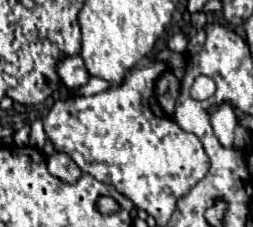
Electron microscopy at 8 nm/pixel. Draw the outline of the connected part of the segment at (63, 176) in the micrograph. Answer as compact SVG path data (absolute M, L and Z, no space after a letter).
M55 153L53 157L49 157L49 173L53 173L55 177L59 177L61 181L77 181L77 177L81 177L81 169L75 165L75 161L67 155L67 153Z

